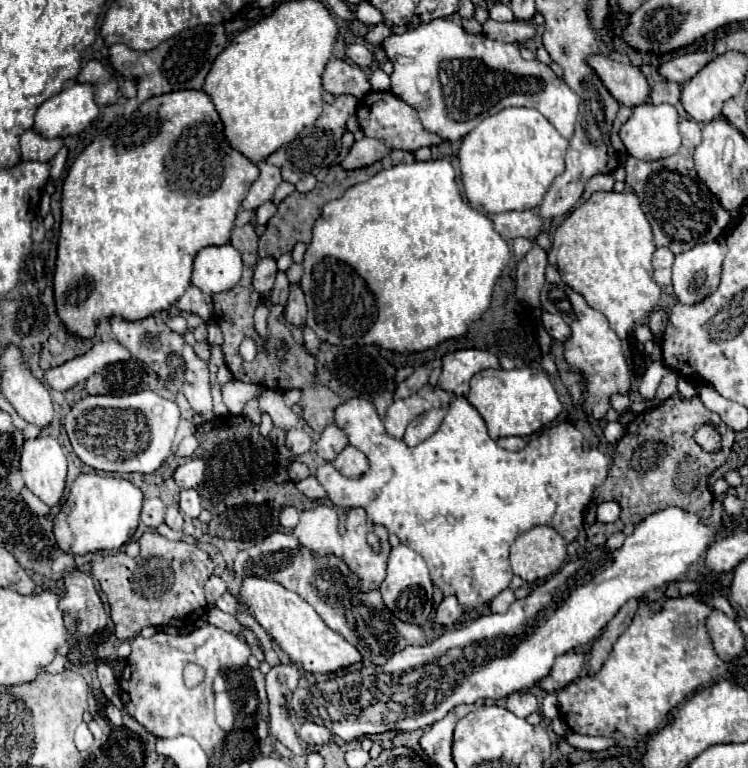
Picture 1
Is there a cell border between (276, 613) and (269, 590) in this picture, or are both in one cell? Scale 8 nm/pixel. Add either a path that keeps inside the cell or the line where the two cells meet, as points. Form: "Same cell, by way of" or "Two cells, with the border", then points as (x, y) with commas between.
Same cell, by way of (277, 601)

